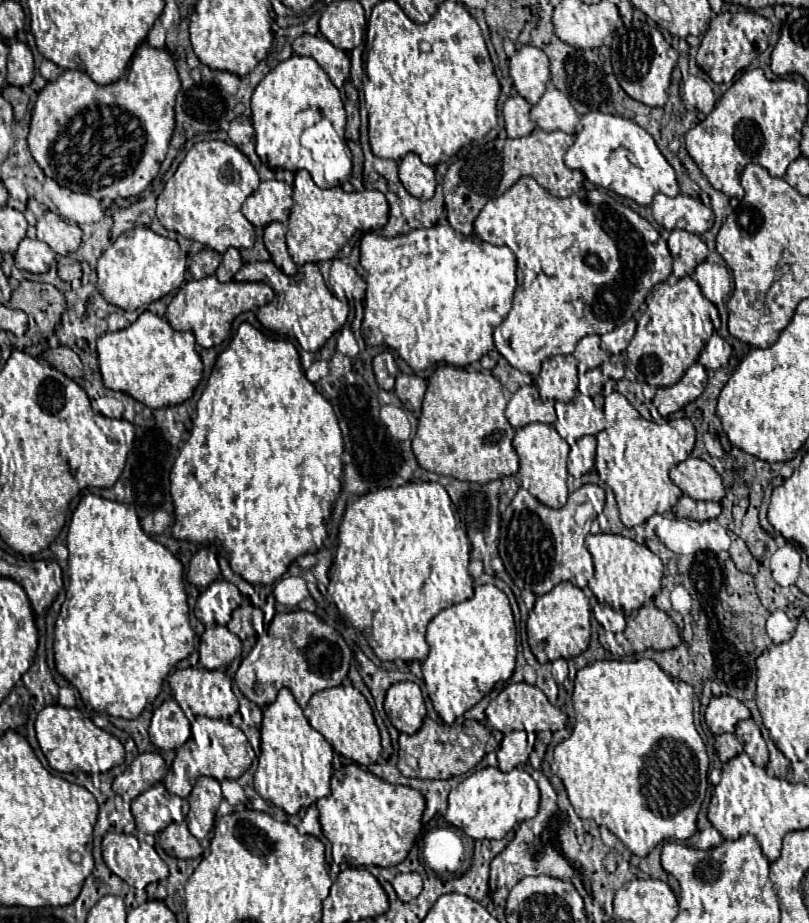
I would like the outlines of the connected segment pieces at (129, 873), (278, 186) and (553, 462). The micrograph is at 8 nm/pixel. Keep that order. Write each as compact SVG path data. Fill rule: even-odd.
M106 834L102 840L102 856L108 868L134 888L146 888L169 875L168 866L155 848L140 842L133 834Z
M268 180L260 182L258 190L246 198L246 202L242 204L242 212L254 226L264 228L270 222L288 222L292 206L292 188L284 182Z
M528 424L516 430L514 448L520 458L520 476L522 476L522 488L526 488L536 500L540 500L544 506L550 508L562 508L568 498L566 488L566 462L568 462L568 444L554 426L550 424Z

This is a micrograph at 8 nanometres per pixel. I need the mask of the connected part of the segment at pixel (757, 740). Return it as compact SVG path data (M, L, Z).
M742 720L736 726L736 736L744 746L744 752L752 758L756 766L766 766L768 764L768 748L766 742L760 734L760 728L754 724L754 720Z

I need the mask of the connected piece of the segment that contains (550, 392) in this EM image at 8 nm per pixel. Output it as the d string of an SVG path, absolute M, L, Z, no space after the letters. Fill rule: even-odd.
M552 356L542 362L542 372L538 374L538 390L542 398L548 400L560 400L560 402L570 402L575 398L578 387L578 360L570 356Z

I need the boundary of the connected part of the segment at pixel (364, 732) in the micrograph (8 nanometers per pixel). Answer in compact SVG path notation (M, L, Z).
M344 680L340 686L316 692L310 698L308 706L304 708L304 714L310 722L310 726L314 730L318 730L338 754L342 754L362 766L370 766L378 760L382 746L380 746L380 732L378 732L372 708L370 708L368 700L350 684L350 680Z

